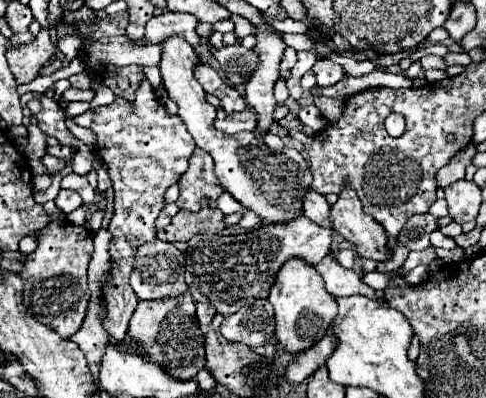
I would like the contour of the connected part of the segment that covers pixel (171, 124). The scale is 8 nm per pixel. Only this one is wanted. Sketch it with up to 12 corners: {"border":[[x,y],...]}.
{"border":[[146,78],[86,110],[114,188],[102,326],[126,338],[136,248],[196,142]]}

